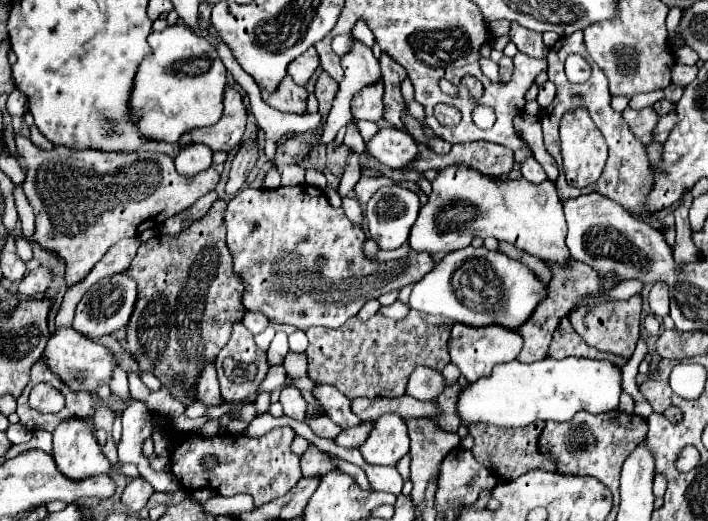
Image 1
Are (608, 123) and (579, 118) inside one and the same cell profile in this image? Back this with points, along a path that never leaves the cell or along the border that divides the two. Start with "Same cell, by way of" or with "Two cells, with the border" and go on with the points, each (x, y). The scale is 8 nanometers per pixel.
Two cells, with the border (561, 119), (563, 113), (578, 106), (586, 107), (590, 111), (595, 125), (603, 134), (608, 145), (608, 159), (602, 175), (599, 177)

